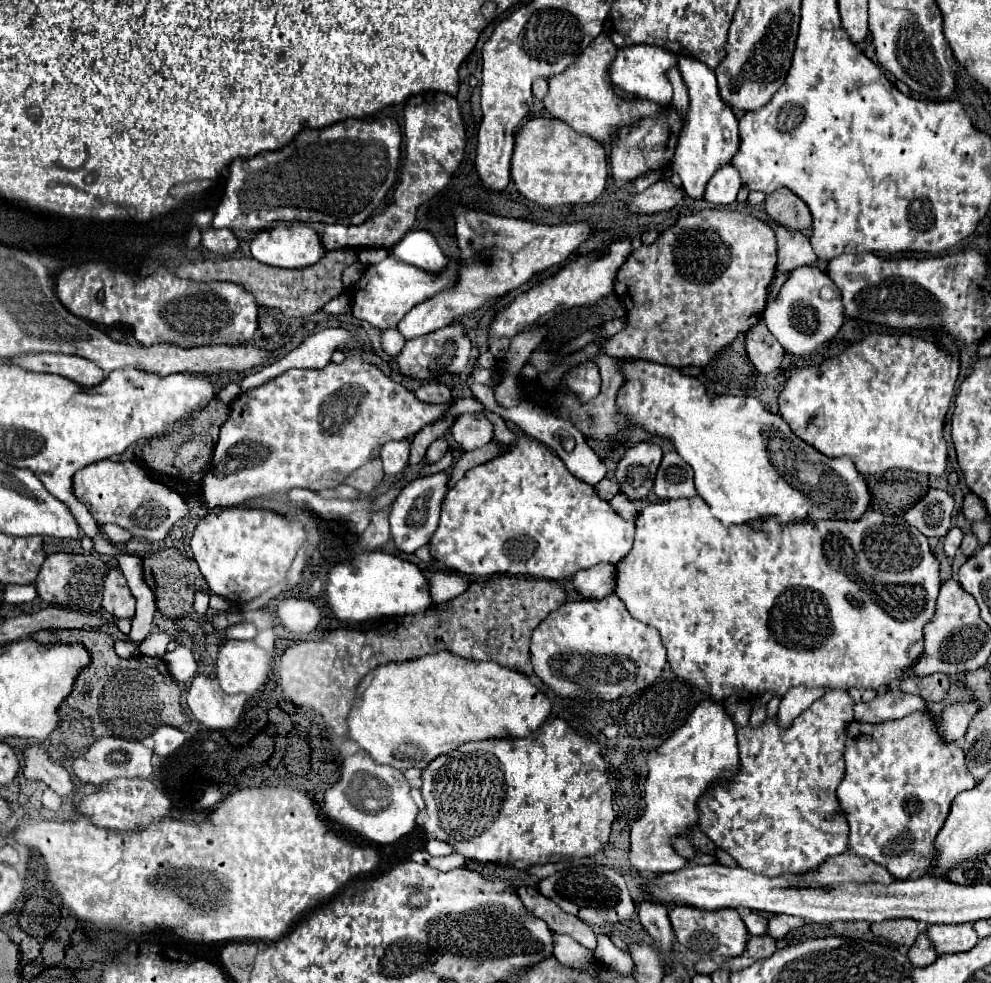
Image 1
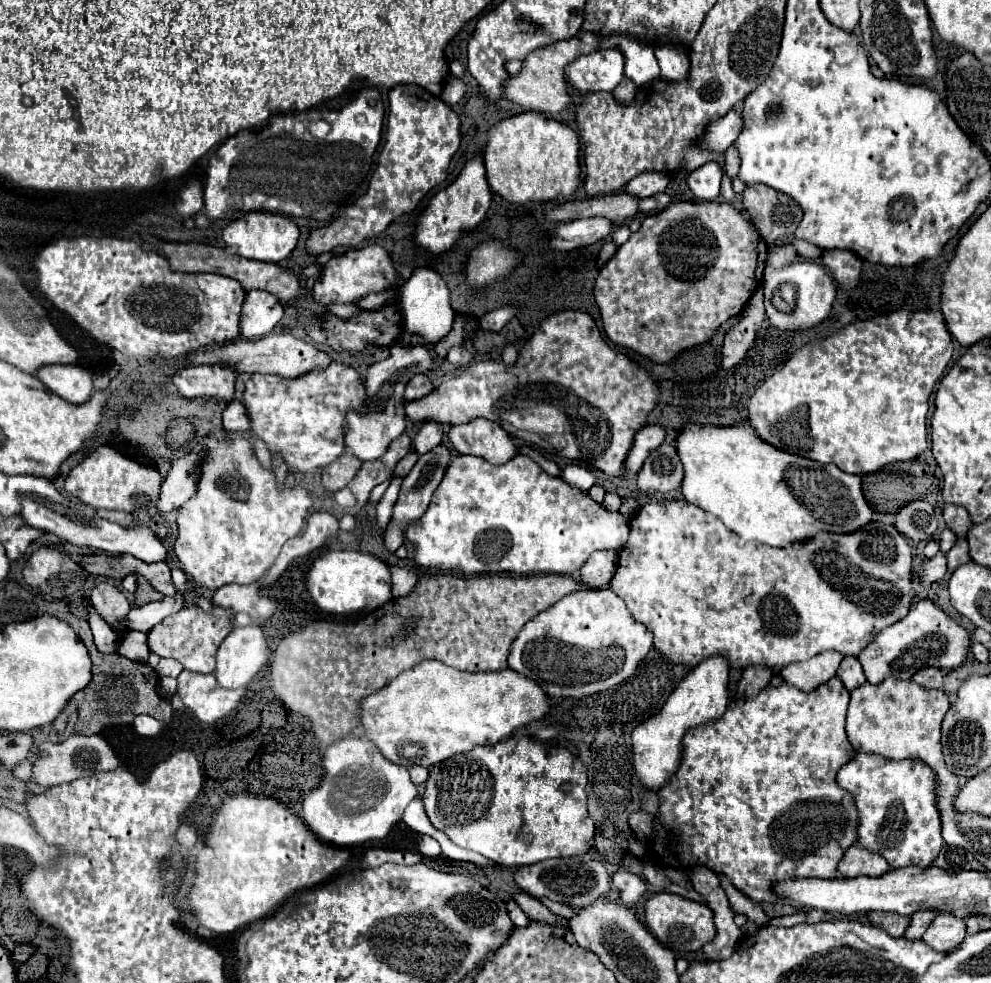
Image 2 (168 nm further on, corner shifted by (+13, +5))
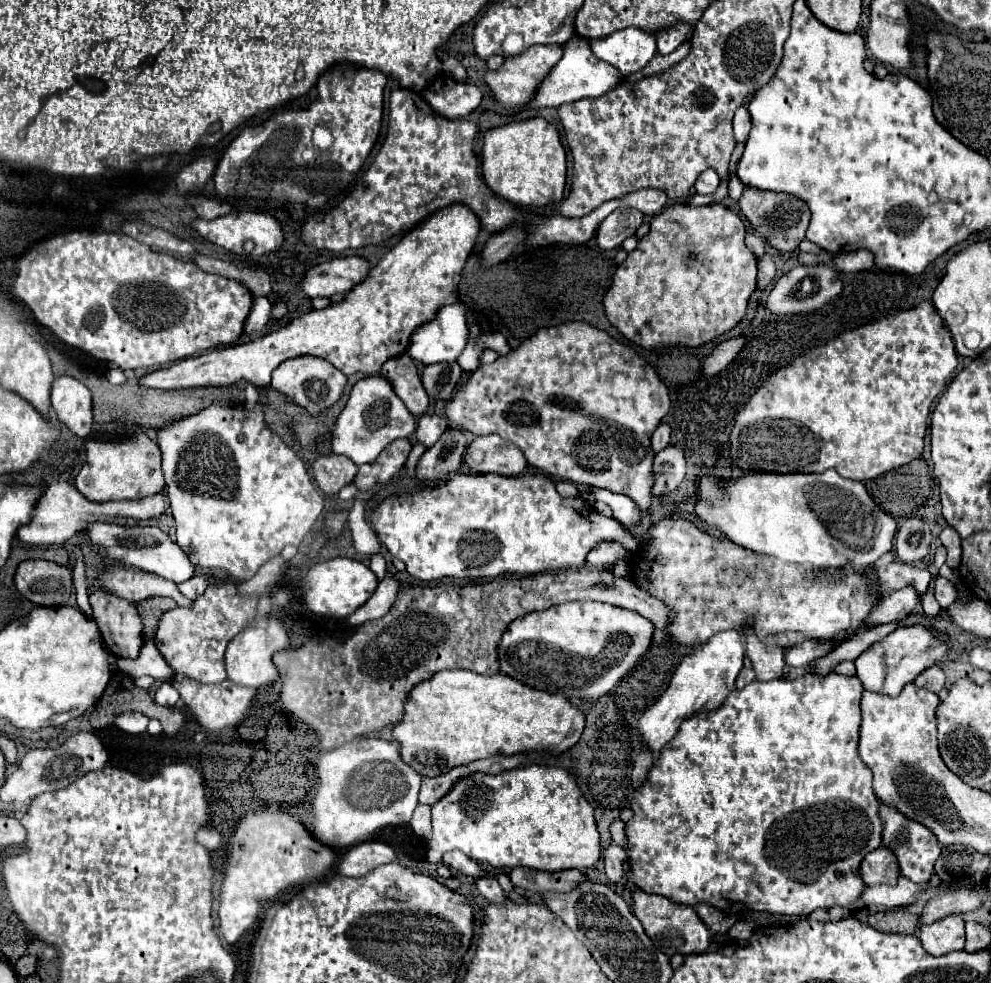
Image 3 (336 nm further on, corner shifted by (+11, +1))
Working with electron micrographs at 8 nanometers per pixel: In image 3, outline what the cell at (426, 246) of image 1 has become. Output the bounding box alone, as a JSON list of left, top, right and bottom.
[407,304,469,366]

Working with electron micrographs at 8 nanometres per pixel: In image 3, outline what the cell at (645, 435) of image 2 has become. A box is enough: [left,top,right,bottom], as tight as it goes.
[651,424,671,452]

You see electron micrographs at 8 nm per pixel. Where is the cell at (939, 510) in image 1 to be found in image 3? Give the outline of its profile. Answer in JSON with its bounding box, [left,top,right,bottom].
[895,518,931,564]

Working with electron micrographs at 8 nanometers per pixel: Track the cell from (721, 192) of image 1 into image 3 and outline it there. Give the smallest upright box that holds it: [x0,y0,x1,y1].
[695,168,721,194]

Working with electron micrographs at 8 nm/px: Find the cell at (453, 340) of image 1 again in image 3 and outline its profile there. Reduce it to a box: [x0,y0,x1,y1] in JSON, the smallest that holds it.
[331,376,415,466]

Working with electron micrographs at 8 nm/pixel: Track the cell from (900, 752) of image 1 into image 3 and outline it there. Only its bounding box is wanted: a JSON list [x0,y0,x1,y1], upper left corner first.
[881,802,941,884]

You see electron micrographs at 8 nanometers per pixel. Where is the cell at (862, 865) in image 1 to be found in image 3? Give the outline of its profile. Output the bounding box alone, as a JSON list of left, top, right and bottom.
[859,848,901,886]

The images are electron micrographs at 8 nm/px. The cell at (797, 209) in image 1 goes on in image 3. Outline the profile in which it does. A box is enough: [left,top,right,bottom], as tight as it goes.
[739,186,811,252]

